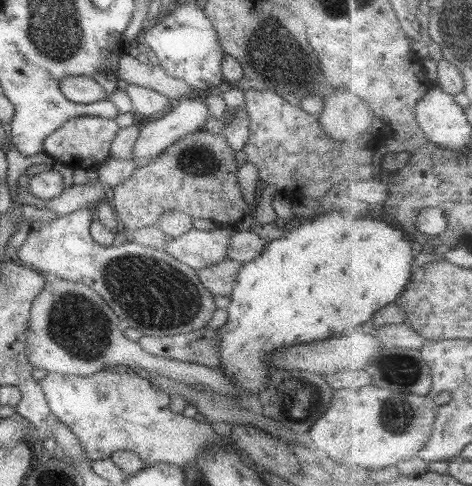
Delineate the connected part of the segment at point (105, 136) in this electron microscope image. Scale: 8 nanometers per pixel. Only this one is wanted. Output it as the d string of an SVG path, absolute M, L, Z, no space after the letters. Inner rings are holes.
M80 115L64 123L44 140L44 151L56 161L72 169L92 169L100 167L111 156L112 142L116 139L120 125L116 119L101 116Z

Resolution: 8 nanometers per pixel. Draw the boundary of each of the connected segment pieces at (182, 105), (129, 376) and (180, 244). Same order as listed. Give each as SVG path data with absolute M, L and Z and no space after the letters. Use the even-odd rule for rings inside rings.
M203 94L176 101L164 116L146 120L134 145L134 157L154 160L180 138L209 127L210 123L208 105Z
M102 369L88 377L48 372L44 378L39 380L39 383L52 414L64 422L65 426L68 426L80 439L84 452L90 460L110 459L112 452L116 451L132 451L140 457L145 467L166 463L184 468L196 462L204 446L208 448L226 446L228 448L231 444L230 440L224 441L214 431L213 423L208 420L196 421L193 417L172 412L168 406L170 402L168 393L154 387L154 383L141 378L134 370Z
M219 226L209 231L192 228L182 236L172 237L166 243L165 251L172 258L199 271L228 257L228 245L235 230L235 227L222 229Z

